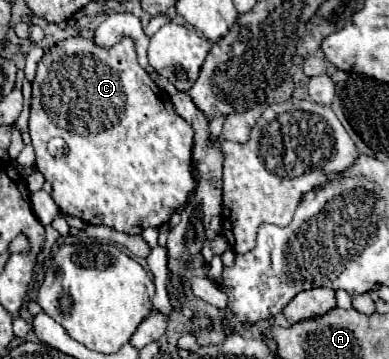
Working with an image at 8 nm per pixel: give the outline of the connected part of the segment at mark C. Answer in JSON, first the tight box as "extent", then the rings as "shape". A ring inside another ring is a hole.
{"extent":[29,37,195,235],"shape":[[[69,37],[65,41],[59,41],[53,49],[49,49],[43,59],[39,61],[37,67],[37,77],[33,81],[33,103],[31,103],[31,117],[29,117],[29,135],[33,139],[33,147],[35,147],[35,165],[37,169],[45,175],[45,179],[53,185],[53,201],[57,203],[61,213],[73,215],[83,219],[85,223],[91,225],[105,225],[111,227],[115,231],[127,233],[127,235],[139,235],[143,229],[147,227],[161,227],[163,223],[167,223],[171,219],[171,215],[183,207],[187,203],[187,199],[191,197],[191,193],[195,191],[195,177],[193,177],[193,167],[191,167],[191,149],[193,149],[193,127],[181,119],[175,109],[173,103],[169,99],[169,95],[157,87],[157,83],[147,75],[147,71],[137,63],[137,53],[135,53],[135,41],[131,37],[123,37],[123,51],[115,49],[105,53],[103,49],[97,49],[93,45],[93,41],[83,39],[83,37]],[[61,137],[67,145],[67,153],[65,157],[53,157],[49,153],[49,141]]]}

